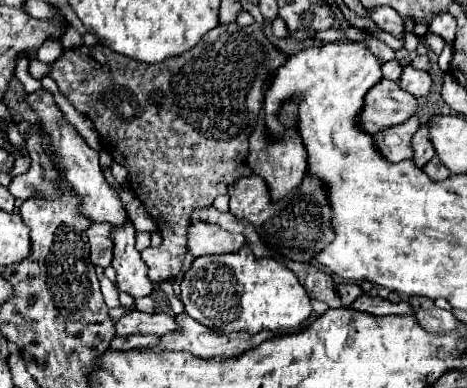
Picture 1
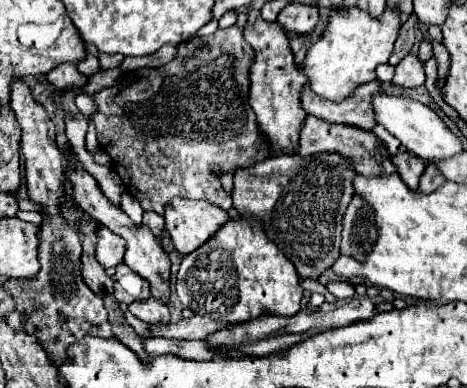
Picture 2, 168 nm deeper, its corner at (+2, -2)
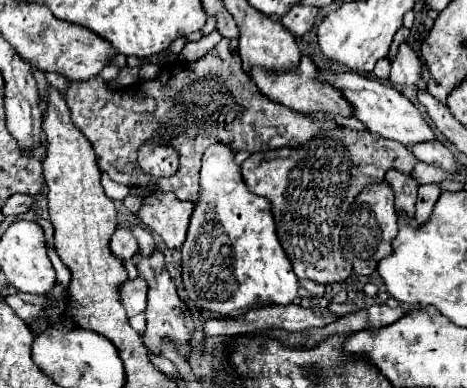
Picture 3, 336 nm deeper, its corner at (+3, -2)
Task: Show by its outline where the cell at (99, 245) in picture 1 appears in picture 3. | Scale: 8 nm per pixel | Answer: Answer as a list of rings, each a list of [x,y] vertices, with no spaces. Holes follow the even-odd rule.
[[[116,229],[110,241],[110,249],[118,259],[132,259],[138,253],[138,241],[130,229]]]

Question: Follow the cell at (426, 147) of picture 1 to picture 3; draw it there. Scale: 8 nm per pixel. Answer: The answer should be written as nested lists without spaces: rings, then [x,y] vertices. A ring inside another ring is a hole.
[[[388,171],[384,181],[392,187],[394,197],[396,197],[396,213],[402,215],[406,213],[408,217],[414,217],[414,203],[416,203],[416,191],[418,191],[418,183],[414,177],[402,175],[398,171]]]

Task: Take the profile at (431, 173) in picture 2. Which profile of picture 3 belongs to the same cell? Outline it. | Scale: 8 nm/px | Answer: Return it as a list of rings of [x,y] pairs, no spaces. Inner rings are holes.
[[[430,183],[430,185],[420,185],[418,189],[418,199],[416,199],[416,221],[420,225],[424,225],[428,219],[430,219],[430,213],[432,213],[432,207],[434,203],[438,201],[440,197],[440,187]]]

